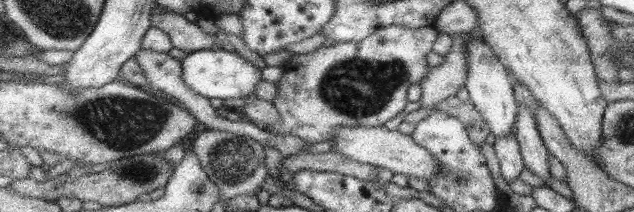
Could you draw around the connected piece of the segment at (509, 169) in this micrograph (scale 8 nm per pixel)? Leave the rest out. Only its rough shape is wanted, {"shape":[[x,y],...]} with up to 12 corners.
{"shape":[[515,134],[494,137],[491,144],[505,182],[525,168]]}

